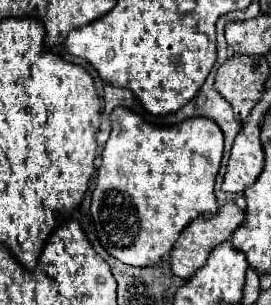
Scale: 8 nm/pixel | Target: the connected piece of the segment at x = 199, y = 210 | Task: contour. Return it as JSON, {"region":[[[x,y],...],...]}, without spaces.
{"region":[[[116,108],[90,208],[98,240],[108,254],[130,266],[158,264],[194,218],[216,216],[214,182],[222,154],[224,134],[212,120],[196,118],[158,128],[128,108]]]}

